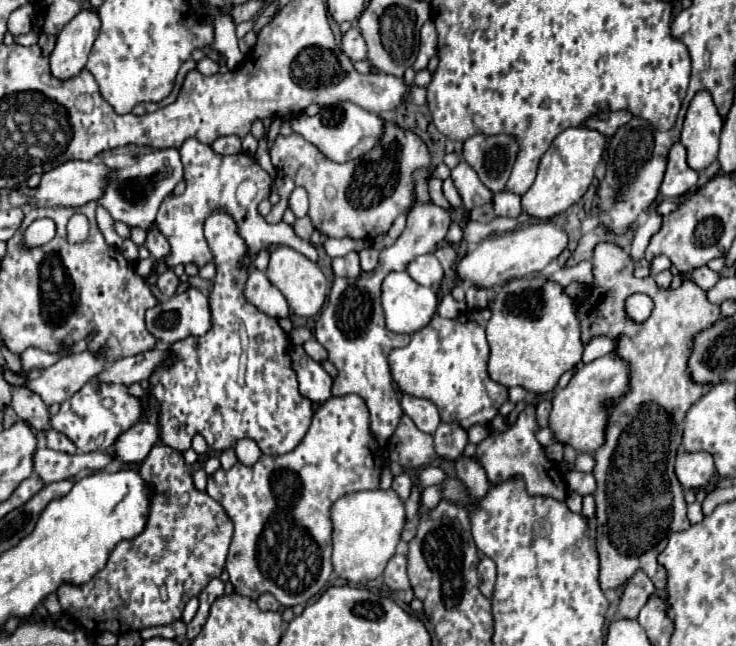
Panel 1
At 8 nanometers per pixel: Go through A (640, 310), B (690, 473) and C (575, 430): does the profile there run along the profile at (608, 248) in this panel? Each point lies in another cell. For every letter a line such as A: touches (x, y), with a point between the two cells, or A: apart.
A: touches (627, 312)
B: touches (675, 472)
C: touches (614, 399)

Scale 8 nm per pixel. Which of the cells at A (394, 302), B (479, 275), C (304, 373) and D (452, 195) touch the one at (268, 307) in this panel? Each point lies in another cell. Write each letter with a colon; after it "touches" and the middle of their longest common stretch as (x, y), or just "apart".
A: apart
B: apart
C: apart
D: apart

